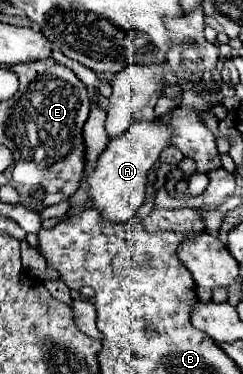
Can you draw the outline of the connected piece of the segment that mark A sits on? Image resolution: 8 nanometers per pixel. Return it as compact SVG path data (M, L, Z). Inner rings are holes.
M155 118L151 122L137 122L121 136L109 140L105 152L97 160L95 172L87 178L89 196L105 220L127 222L135 216L139 206L145 202L149 174L157 164L161 150L167 146L167 140L173 136L173 130L171 124Z

